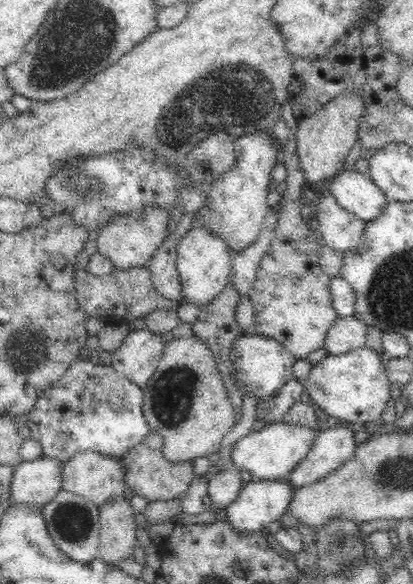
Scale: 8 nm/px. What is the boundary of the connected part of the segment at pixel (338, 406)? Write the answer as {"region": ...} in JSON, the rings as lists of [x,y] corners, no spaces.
{"region":[[[363,346],[340,353],[328,354],[317,362],[303,381],[309,399],[324,410],[327,415],[340,419],[342,423],[369,423],[381,421],[381,413],[385,411],[390,399],[390,381],[386,367],[381,362],[378,352]]]}

